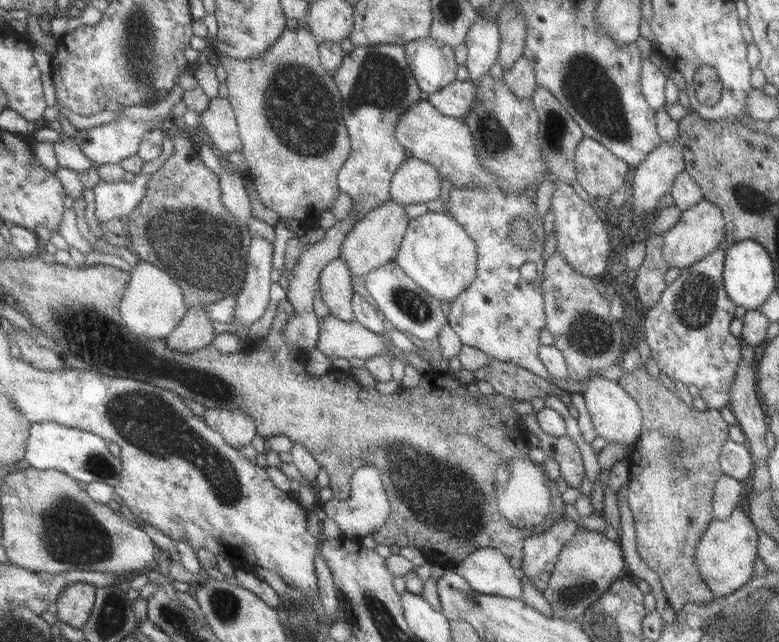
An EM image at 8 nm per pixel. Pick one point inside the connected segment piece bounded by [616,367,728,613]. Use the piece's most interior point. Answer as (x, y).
(673, 467)

